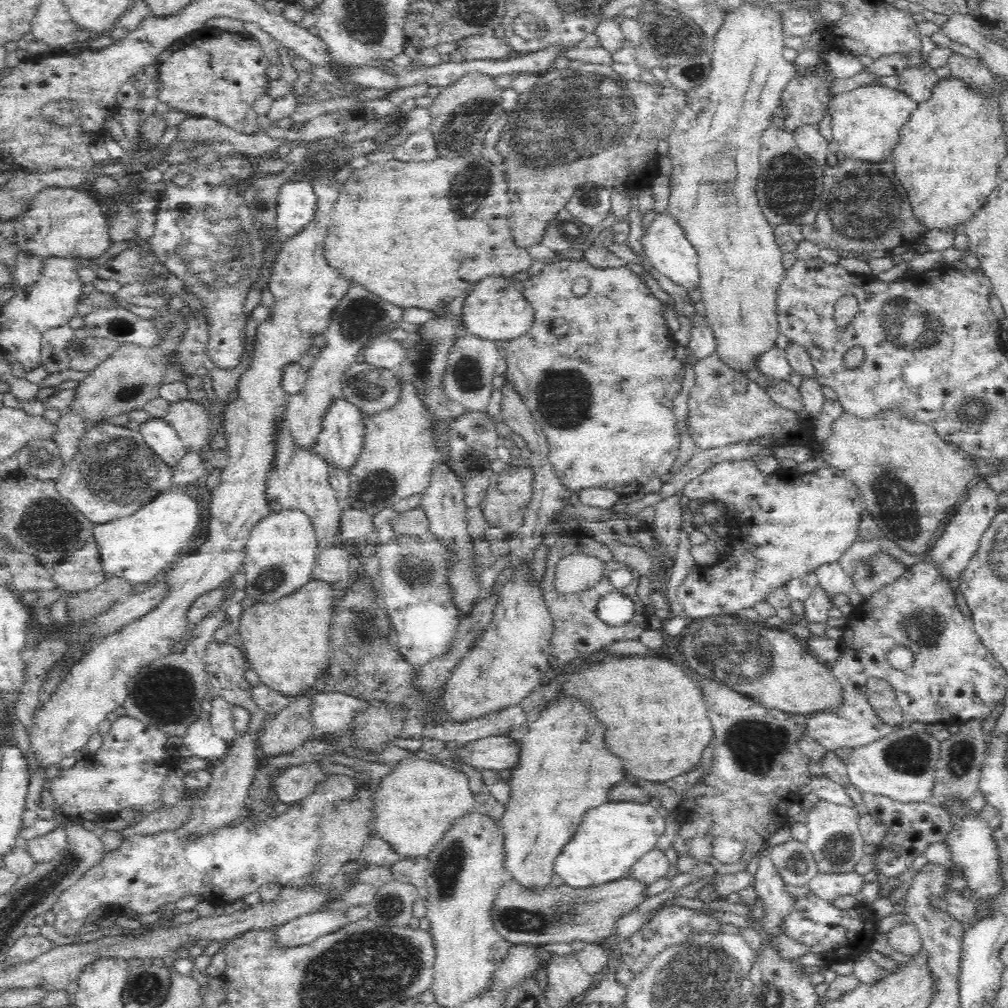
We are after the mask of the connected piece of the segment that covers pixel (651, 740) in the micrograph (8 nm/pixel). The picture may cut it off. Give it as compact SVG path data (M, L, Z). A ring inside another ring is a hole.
M610 658L600 662L584 664L582 670L574 672L560 688L558 694L564 698L578 700L584 708L592 710L592 716L604 726L604 742L608 750L624 760L626 774L640 776L656 784L664 783L678 774L688 772L700 762L706 744L712 738L712 726L708 720L706 704L698 686L692 684L693 675L660 658Z

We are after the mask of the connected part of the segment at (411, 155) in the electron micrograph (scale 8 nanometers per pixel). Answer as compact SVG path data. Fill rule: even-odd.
M430 127L413 132L402 144L395 146L394 158L398 160L434 160L439 156L439 146Z

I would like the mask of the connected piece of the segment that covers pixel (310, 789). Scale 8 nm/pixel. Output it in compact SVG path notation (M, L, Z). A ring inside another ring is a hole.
M314 762L288 768L275 778L273 787L279 803L290 808L296 802L306 800L310 794L314 794L322 779L322 772L317 762Z

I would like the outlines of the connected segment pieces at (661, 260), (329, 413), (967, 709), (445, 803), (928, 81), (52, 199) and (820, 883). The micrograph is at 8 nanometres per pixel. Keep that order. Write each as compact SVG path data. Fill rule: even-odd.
M665 211L662 214L656 215L652 222L648 224L646 231L640 236L640 248L644 250L648 262L658 272L668 277L676 285L681 285L687 289L699 287L699 269L698 261L699 254L697 248L693 247L689 237L686 234L686 229L680 224L676 216Z
M336 397L322 416L317 453L324 456L330 466L344 468L358 460L359 449L365 434L363 413L348 400Z
M981 479L974 482L968 487L962 501L942 524L927 553L922 555L923 562L908 567L898 580L886 584L872 596L863 600L858 599L854 612L847 616L848 621L845 625L847 630L840 637L844 656L831 666L834 677L842 681L844 685L845 703L837 710L807 719L807 731L824 749L845 753L884 738L896 729L908 728L914 722L928 724L938 722L946 725L981 723L996 708L998 702L1004 702L1007 690L1006 673L997 664L990 649L982 642L973 623L973 617L962 614L956 605L956 592L958 592L958 586L960 589L961 574L968 568L970 559L976 556L982 537L999 511L1000 506L992 490L986 488ZM894 647L904 647L912 652L910 668L901 670L892 666L888 654ZM874 676L886 678L896 689L898 702L905 716L902 724L897 726L886 724L876 716L874 709L870 706L866 689L868 679Z
M412 754L402 758L394 770L388 774L378 789L378 820L376 836L389 842L401 856L418 856L428 854L434 844L442 838L451 825L462 816L470 813L475 799L470 787L470 778L460 770L446 768L434 760L420 760L420 756Z
M930 66L910 67L898 75L898 88L904 91L912 100L920 103L930 96L931 89L938 82L938 76Z
M55 188L40 192L35 198L34 206L21 217L15 218L8 231L16 234L20 250L25 248L25 250L45 258L60 256L68 259L80 258L80 260L84 260L84 258L98 258L110 248L112 240L108 224L109 220L106 219L105 208L97 202L96 197L94 198L92 194L88 194L85 190L79 188Z
M856 871L819 872L810 880L809 889L816 896L833 902L840 896L856 895L864 884L863 875Z

